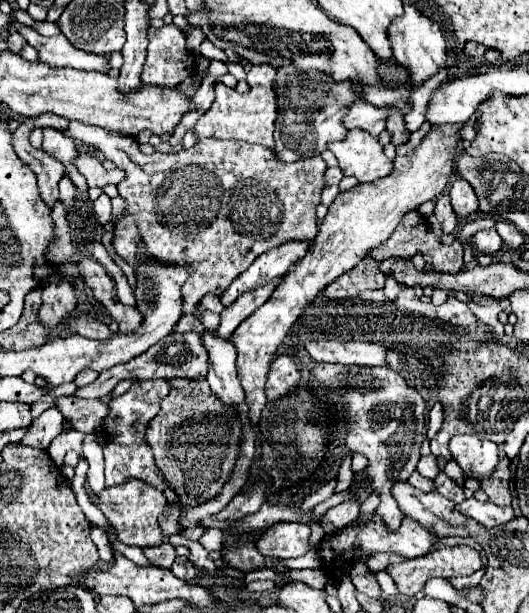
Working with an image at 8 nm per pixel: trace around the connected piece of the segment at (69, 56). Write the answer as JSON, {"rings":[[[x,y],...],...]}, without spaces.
{"rings":[[[20,26],[18,32],[26,38],[30,46],[34,46],[40,54],[40,60],[44,64],[50,64],[50,68],[78,68],[78,70],[96,70],[96,72],[108,72],[110,64],[104,56],[88,54],[78,48],[74,48],[66,36],[58,34],[52,38],[40,36],[30,26]]]}

